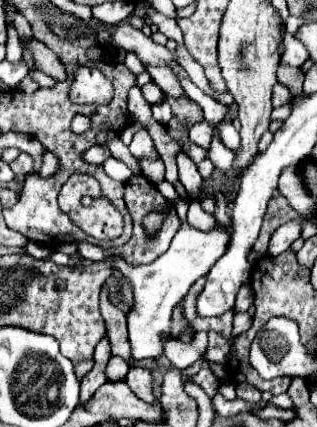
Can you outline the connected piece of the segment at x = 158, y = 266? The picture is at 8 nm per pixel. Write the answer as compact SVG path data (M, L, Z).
M177 204L177 214L181 220L181 228L173 236L173 242L169 250L159 256L155 262L145 266L129 266L123 259L115 260L115 269L133 284L135 302L133 308L127 314L128 340L131 344L131 360L145 360L145 358L157 358L163 356L163 344L161 344L161 332L169 332L171 326L171 310L173 306L185 298L189 288L193 286L193 278L199 280L205 276L215 260L219 260L231 240L231 228L215 226L209 232L197 230L187 224L187 204Z

